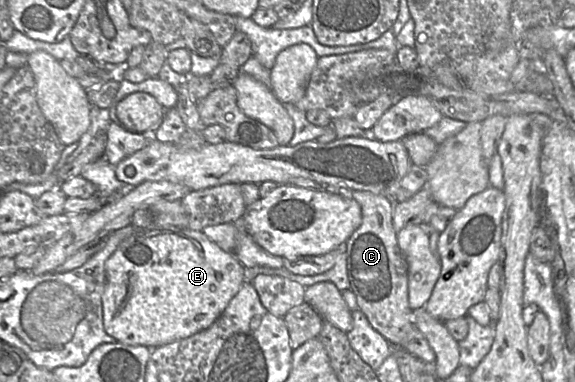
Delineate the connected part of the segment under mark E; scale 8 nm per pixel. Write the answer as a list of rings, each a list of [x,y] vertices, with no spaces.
[[[137,229],[105,262],[103,326],[117,342],[150,349],[210,327],[245,281],[245,267],[202,231]]]

